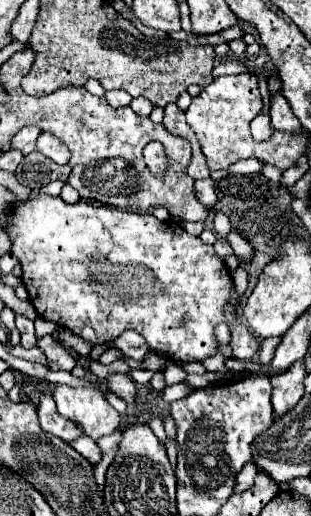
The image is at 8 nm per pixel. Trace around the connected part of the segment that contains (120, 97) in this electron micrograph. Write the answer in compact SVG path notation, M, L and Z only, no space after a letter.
M112 90L112 92L106 92L106 100L112 108L120 108L120 106L128 106L132 102L132 96L124 90Z

